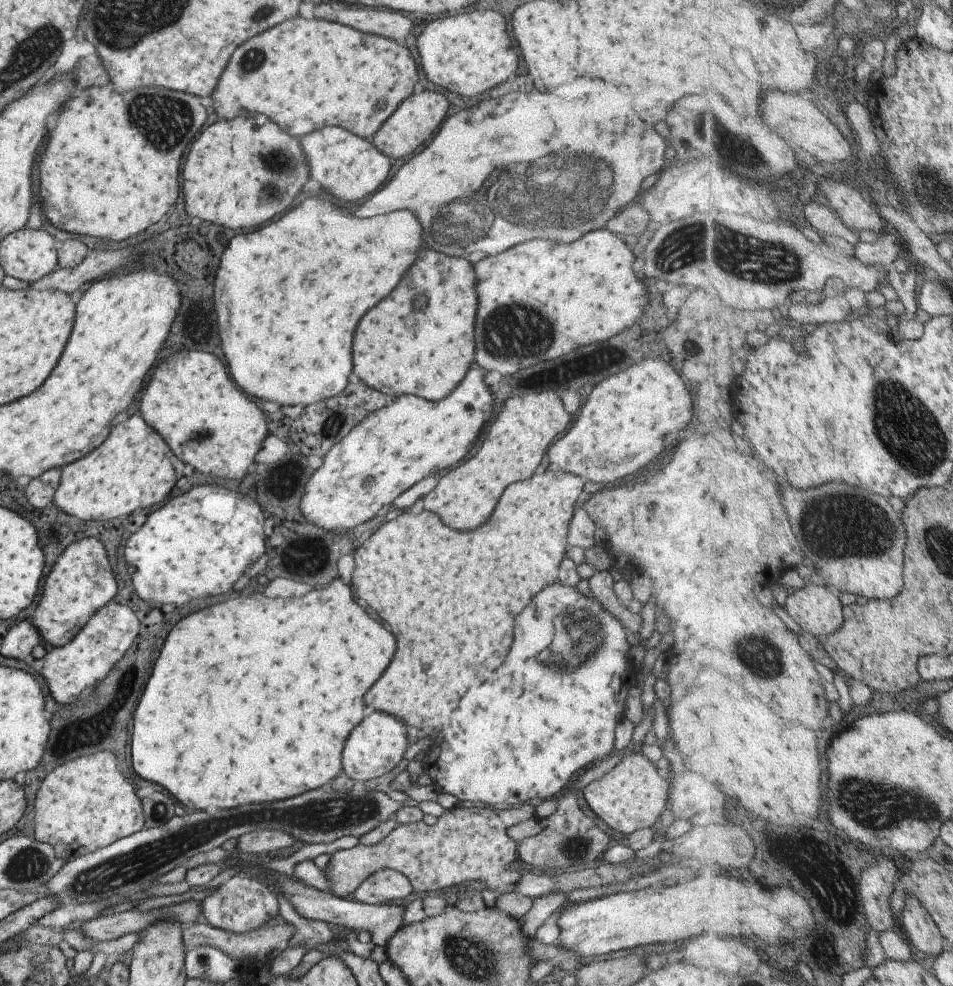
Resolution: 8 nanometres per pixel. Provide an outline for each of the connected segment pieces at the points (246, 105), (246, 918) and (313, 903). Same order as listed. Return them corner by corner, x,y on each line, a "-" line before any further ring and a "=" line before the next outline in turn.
291,18
245,40
233,50
211,92
211,104
215,114
225,120
261,112
289,136
303,136
323,126
343,126
367,140
401,100
412,94
415,80
417,68
411,54
395,42
381,36
367,36
327,20
=
237,874
200,900
202,921
233,934
242,934
267,924
277,916
276,894
255,877
=
283,873
279,874
280,878
277,884
281,886
283,894
287,896
297,914
308,921
321,920
321,922
325,922
326,925
333,928
337,933
342,931
355,931
356,933
367,931
374,946
383,946
385,948
389,938
403,924
403,912
405,912
403,905
399,906
395,905
395,903
366,905
355,901
352,897
349,899
341,898
318,891
293,877
288,877

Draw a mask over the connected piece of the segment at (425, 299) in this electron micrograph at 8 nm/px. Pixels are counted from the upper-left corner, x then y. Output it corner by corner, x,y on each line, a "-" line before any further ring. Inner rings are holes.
423,248
397,288
357,322
351,344
353,374
369,388
381,392
389,388
397,394
391,398
399,394
415,394
431,402
445,398
473,362
473,286
473,269
467,259
-
401,284
409,292
413,314
401,314

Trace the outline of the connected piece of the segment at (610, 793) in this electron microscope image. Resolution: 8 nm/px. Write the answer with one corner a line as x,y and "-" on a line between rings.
629,752
611,770
581,790
595,816
603,820
609,828
621,834
629,834
637,829
653,828
657,824
659,815
665,810
665,804
672,799
673,789
676,788
671,778
655,770
655,766
641,753

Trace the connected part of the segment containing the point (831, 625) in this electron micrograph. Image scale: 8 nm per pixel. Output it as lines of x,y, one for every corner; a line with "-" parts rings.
809,585
791,592
785,609
801,629
816,637
835,634
844,623
844,606
838,592
829,586

